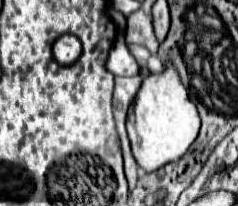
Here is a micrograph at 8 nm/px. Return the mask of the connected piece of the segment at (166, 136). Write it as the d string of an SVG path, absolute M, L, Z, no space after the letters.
M172 61L164 63L162 73L150 73L144 77L144 87L138 89L132 107L134 109L126 119L126 131L132 155L144 171L150 173L166 163L178 161L194 143L200 129L200 115Z

